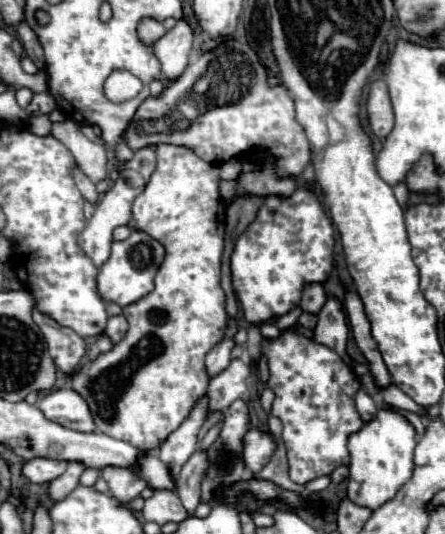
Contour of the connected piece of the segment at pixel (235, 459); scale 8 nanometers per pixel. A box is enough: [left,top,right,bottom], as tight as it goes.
[202,399,252,503]

